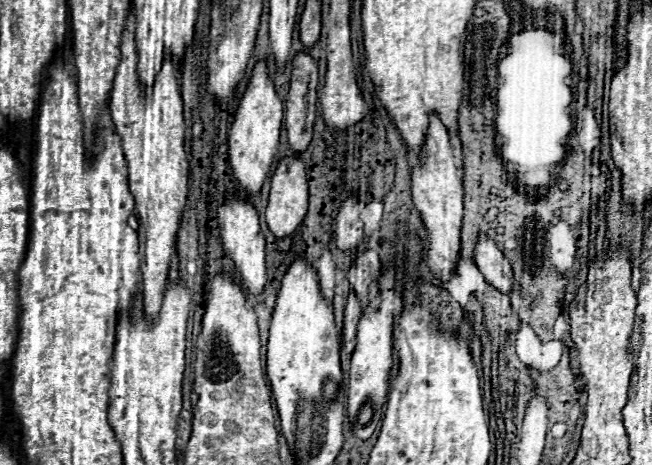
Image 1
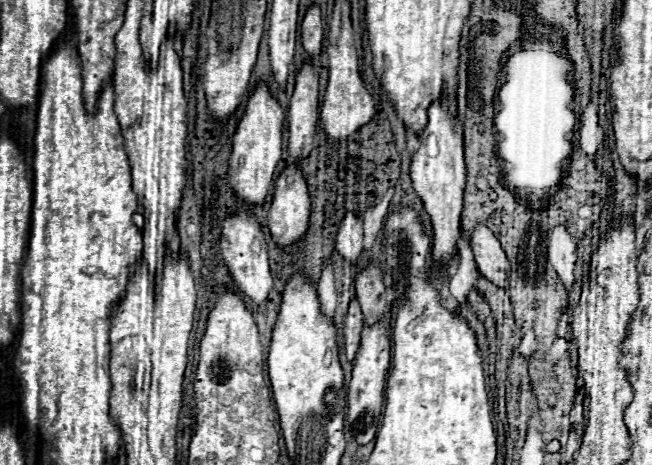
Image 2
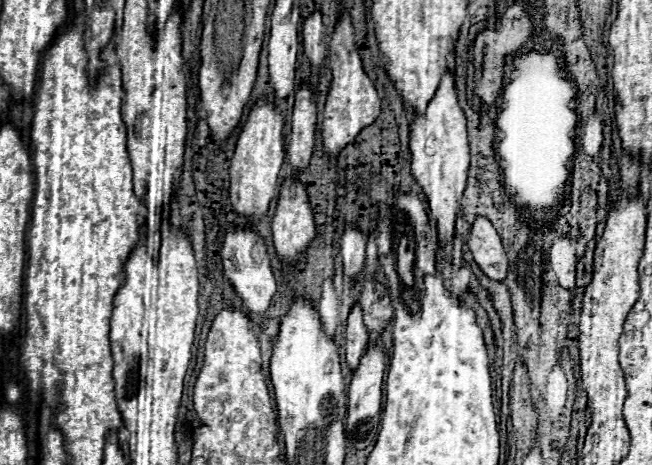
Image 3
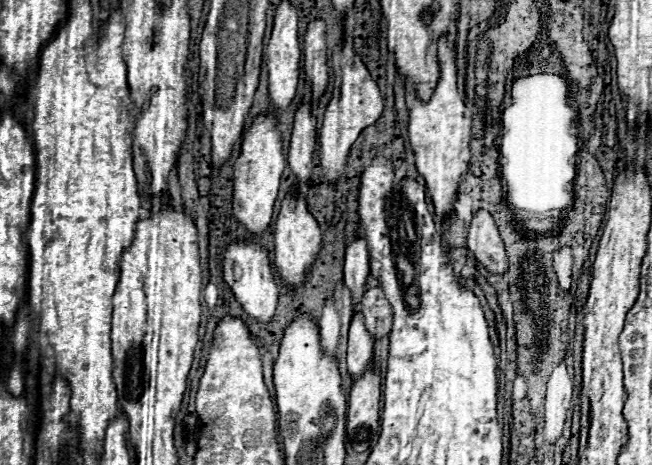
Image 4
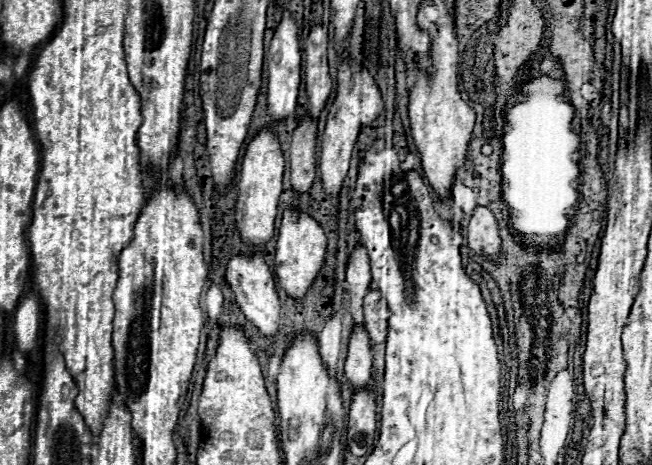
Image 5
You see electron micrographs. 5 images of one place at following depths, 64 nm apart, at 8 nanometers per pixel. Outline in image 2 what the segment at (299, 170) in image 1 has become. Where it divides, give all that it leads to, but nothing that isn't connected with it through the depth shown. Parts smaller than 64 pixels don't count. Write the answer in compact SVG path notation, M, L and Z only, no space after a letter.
M290 164L276 180L268 228L280 248L300 242L310 226L310 198L300 166Z

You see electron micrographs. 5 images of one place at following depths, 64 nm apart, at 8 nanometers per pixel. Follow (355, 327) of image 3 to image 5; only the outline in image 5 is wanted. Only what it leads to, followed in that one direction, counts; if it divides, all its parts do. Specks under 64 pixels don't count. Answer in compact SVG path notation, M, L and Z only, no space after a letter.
M364 328L352 330L344 374L346 374L348 382L354 386L354 390L364 390L370 382L372 350L370 350L368 342L370 342L370 338L368 338Z

